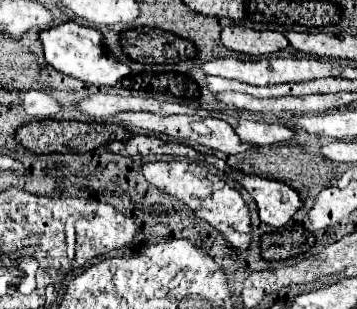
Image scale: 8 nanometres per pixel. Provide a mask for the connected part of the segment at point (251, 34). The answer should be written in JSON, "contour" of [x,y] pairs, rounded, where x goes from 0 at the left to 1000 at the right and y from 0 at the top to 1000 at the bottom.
{"contour":[[[636,84],[619,104],[619,129],[641,162],[697,181],[770,175],[810,149],[804,123],[787,104],[720,104],[692,84]]]}

